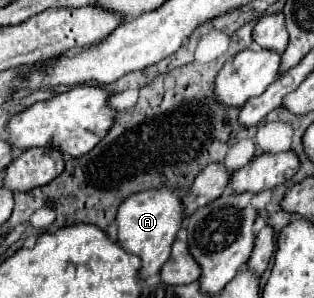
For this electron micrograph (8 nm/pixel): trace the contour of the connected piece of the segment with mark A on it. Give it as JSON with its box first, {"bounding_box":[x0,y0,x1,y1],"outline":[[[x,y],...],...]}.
{"bounding_box":[116,190,182,280],"outline":[[[146,190],[126,198],[116,212],[118,224],[118,244],[128,252],[142,260],[138,276],[148,280],[156,276],[162,264],[170,256],[170,246],[176,238],[176,232],[182,228],[182,204],[178,190]]]}

